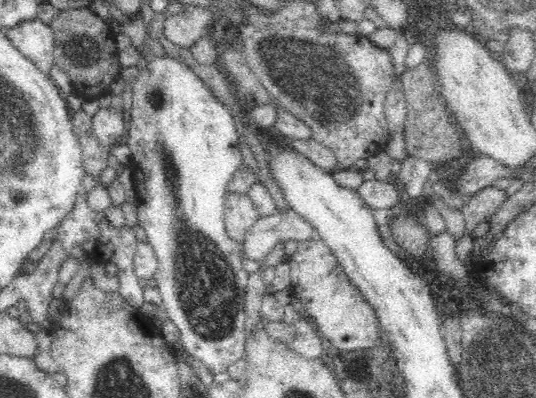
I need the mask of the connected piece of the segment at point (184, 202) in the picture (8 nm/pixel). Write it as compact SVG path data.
M167 53L161 57L151 56L146 67L140 71L130 99L132 99L131 107L125 113L127 124L126 143L131 151L130 166L133 170L134 186L136 186L137 223L146 232L147 241L153 247L157 257L159 266L156 270L155 279L163 301L164 311L168 314L170 322L175 324L180 332L177 349L185 350L193 359L199 359L209 373L216 375L227 370L232 363L236 363L242 355L242 349L246 348L246 341L244 341L246 332L244 331L247 328L247 320L246 310L244 310L244 297L251 273L244 270L242 266L242 244L234 241L226 233L226 226L222 219L228 183L232 180L234 173L240 169L239 167L244 164L240 144L238 143L240 136L234 126L232 111L216 99L210 89L193 73L186 63L179 63Z

